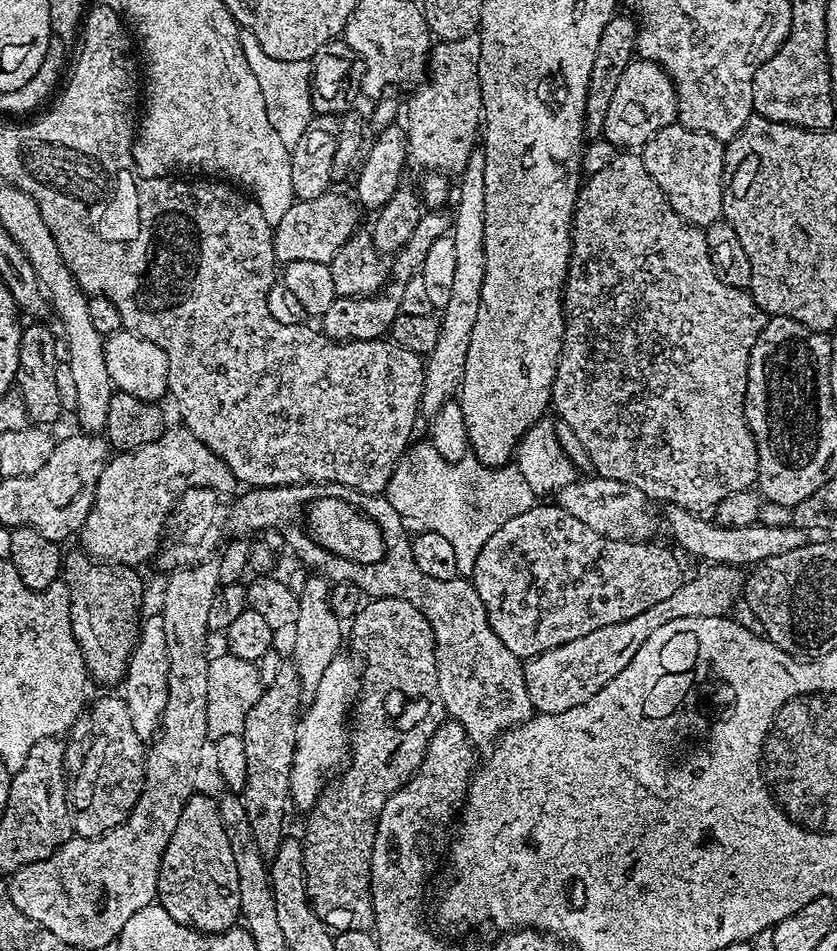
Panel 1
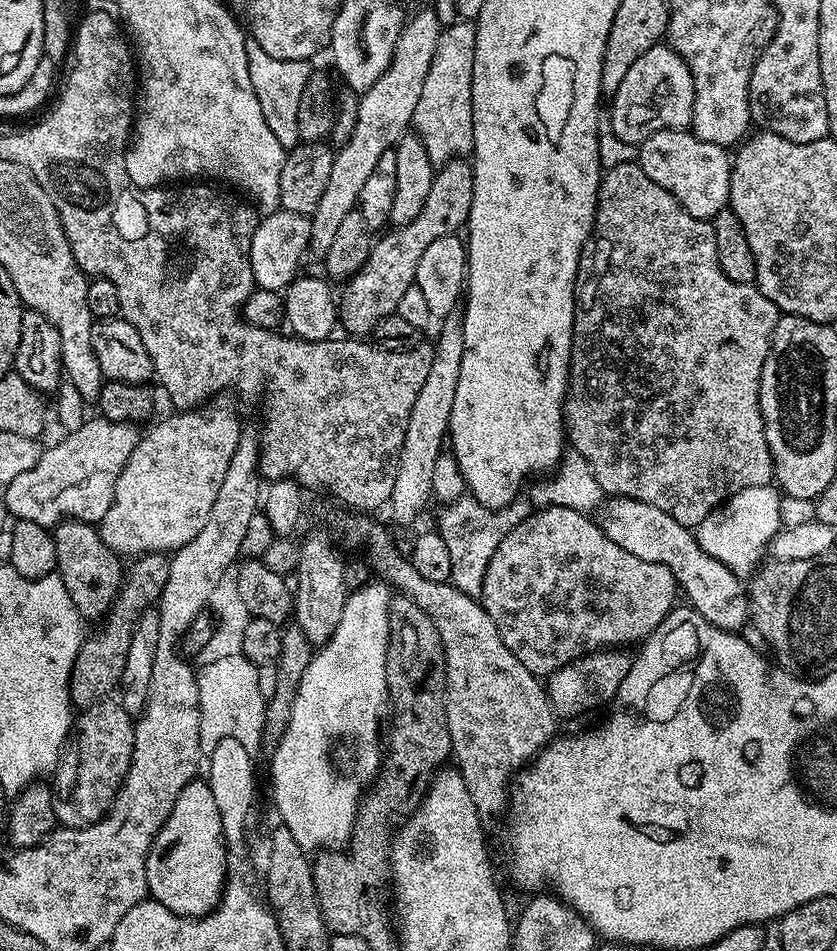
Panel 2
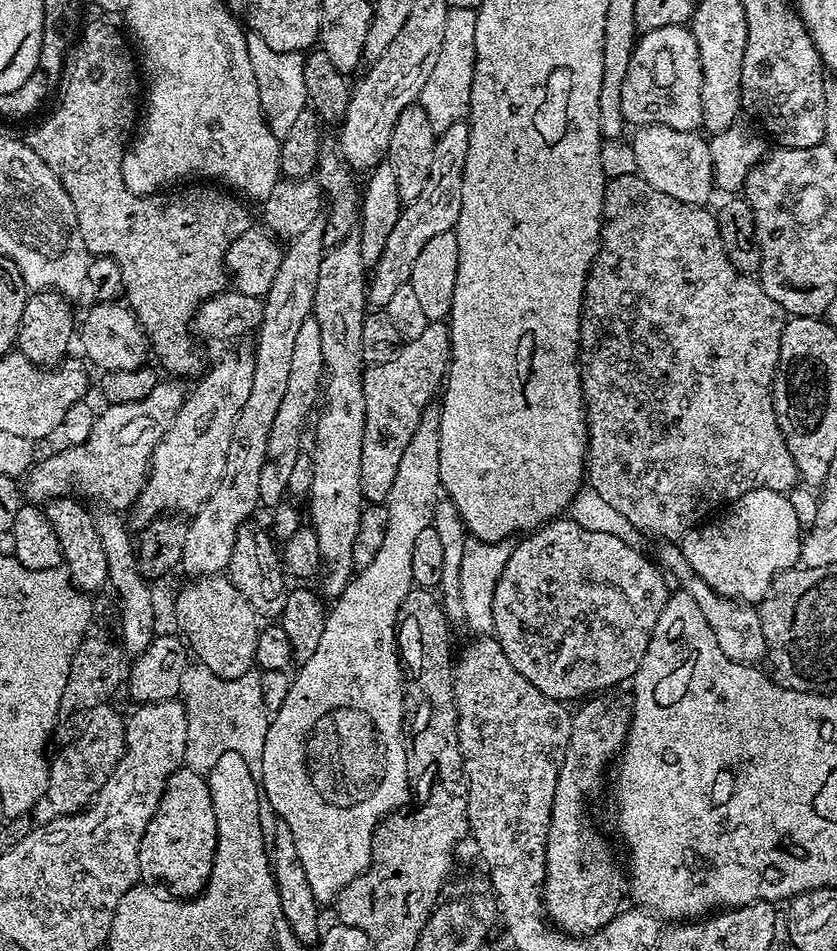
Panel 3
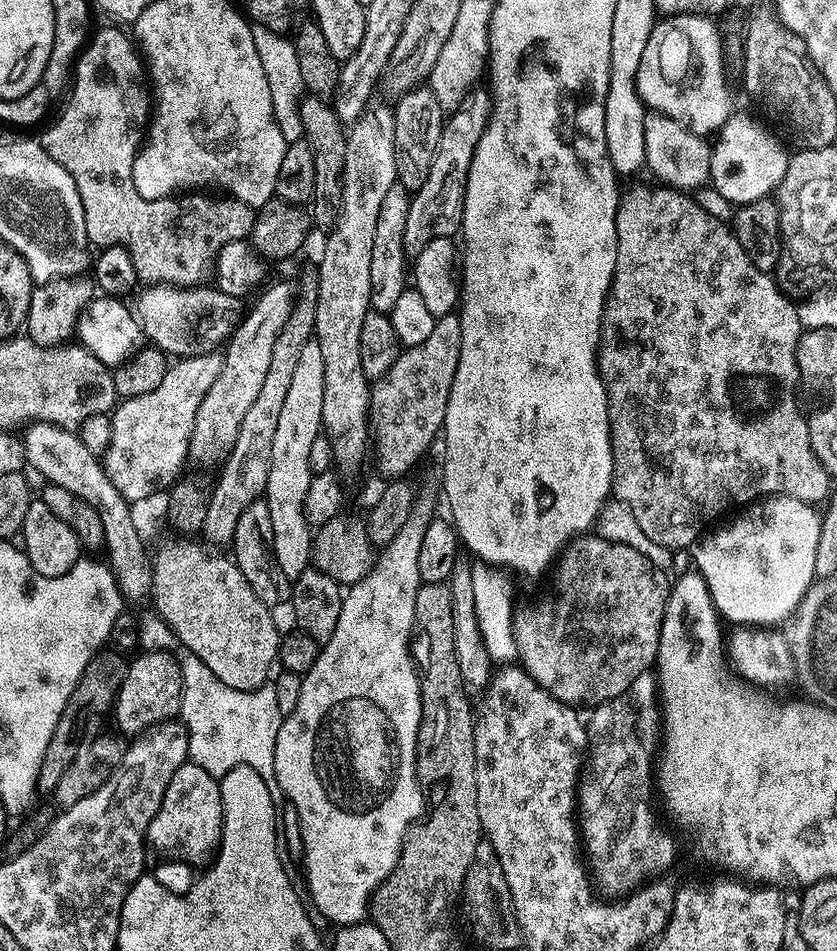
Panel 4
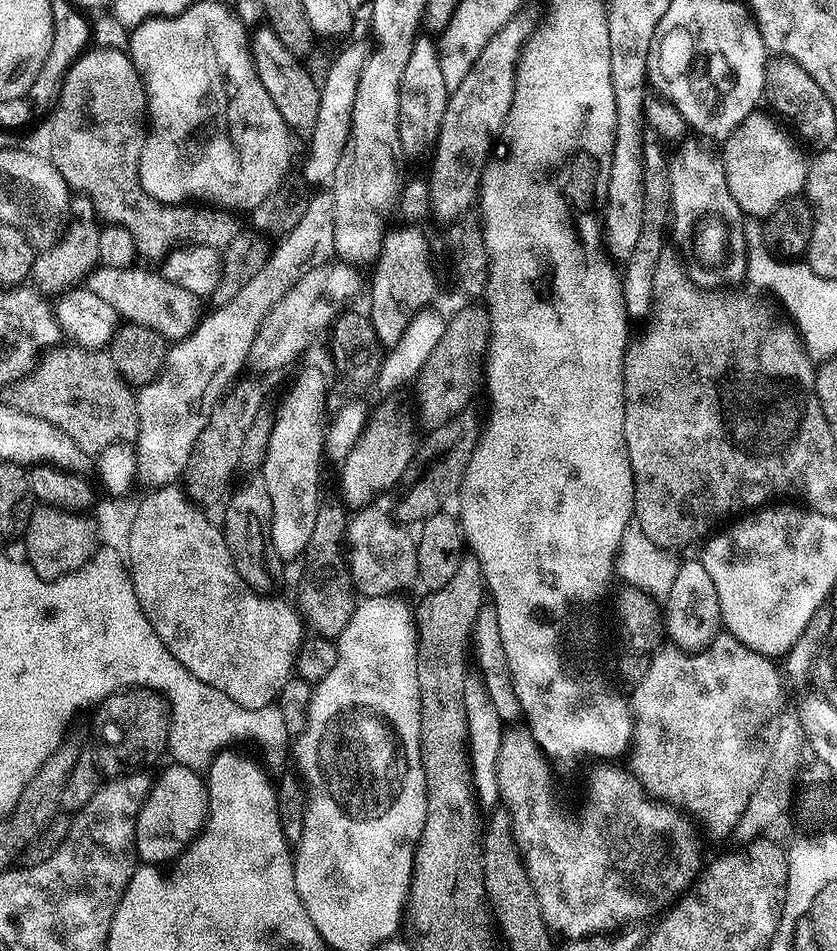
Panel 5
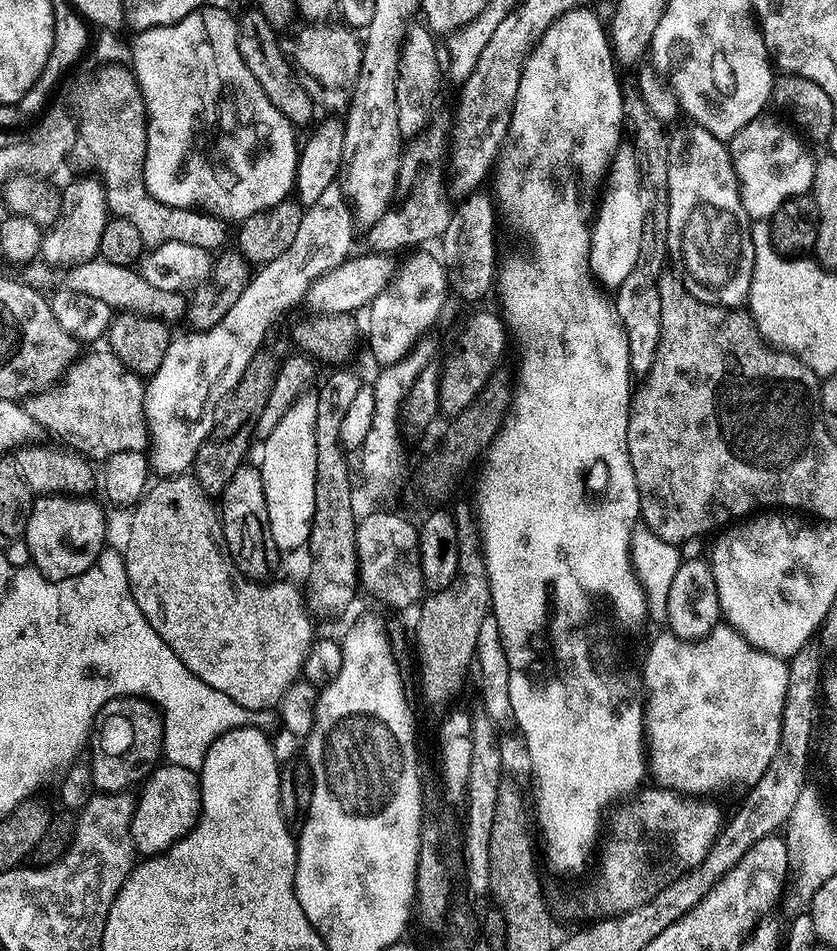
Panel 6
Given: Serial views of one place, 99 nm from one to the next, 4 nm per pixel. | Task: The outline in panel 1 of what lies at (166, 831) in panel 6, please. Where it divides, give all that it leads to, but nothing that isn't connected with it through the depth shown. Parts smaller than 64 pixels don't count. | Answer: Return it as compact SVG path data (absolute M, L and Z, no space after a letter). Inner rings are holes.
M200 795L188 799L178 826L174 826L174 834L170 834L170 842L162 854L156 895L174 922L197 932L225 932L240 920L238 870L222 826L219 803Z

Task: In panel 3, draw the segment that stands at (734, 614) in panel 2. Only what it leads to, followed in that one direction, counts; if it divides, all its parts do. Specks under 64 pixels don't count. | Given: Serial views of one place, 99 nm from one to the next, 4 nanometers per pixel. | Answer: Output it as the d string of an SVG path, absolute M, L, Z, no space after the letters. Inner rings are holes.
M672 542L661 548L658 556L659 563L667 570L672 570L673 574L680 580L686 582L684 584L685 591L689 592L694 602L697 602L698 608L704 613L707 622L715 632L715 636L719 640L722 652L726 654L729 660L738 661L740 663L759 663L766 654L766 646L768 647L768 639L764 632L763 615L751 605L739 602L737 599L727 597L723 593L717 592L703 578L696 576L692 569L692 563L687 559L685 551L672 544Z

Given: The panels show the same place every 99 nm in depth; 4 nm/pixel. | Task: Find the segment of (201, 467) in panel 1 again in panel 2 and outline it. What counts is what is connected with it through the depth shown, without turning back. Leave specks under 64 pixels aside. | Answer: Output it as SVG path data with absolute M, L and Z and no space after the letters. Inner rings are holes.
M228 394L215 397L214 402L199 410L180 410L172 415L176 416L168 416L160 421L157 419L151 425L153 428L137 442L134 454L130 454L116 483L114 502L100 519L100 537L106 546L110 546L110 550L114 550L121 557L137 558L148 553L164 554L186 546L186 542L198 538L198 534L202 534L206 526L206 518L210 518L210 510L214 510L218 486L222 486L222 478L226 478L230 458L234 458L242 423L240 424L239 418L236 417L236 408Z

